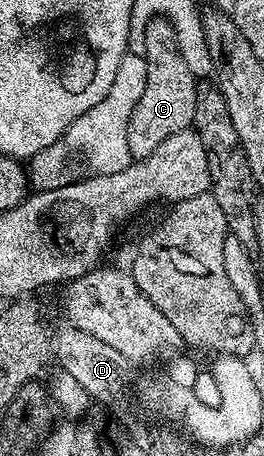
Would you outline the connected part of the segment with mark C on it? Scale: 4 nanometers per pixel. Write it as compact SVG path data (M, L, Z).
M153 17L141 34L143 49L141 55L147 61L147 78L145 92L137 99L137 107L133 107L133 115L129 119L127 138L132 158L148 157L169 135L177 135L183 129L192 128L197 107L197 95L200 86L193 71L185 59L181 59L181 51L175 42L175 32L164 17Z

